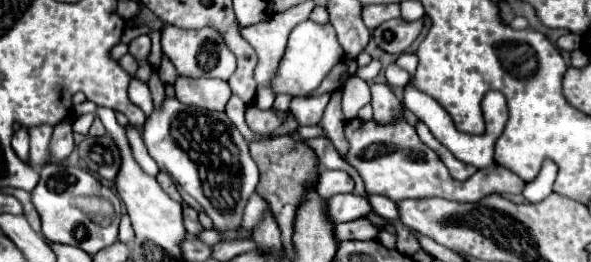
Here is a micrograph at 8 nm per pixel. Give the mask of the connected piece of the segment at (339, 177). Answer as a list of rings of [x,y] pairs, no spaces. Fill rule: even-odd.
[[[323,170],[317,178],[317,192],[323,198],[353,192],[353,188],[355,188],[355,182],[345,170]]]

